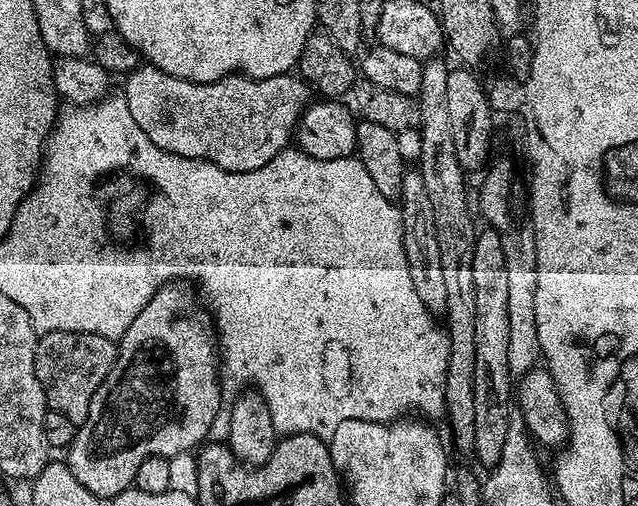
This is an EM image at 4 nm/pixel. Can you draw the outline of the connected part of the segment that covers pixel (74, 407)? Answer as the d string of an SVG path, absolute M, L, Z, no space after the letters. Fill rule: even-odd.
M55 330L39 335L36 339L36 375L42 384L48 409L66 416L66 420L71 422L84 422L90 412L90 400L94 400L94 392L98 392L114 368L117 349L113 339L94 336L90 332Z

